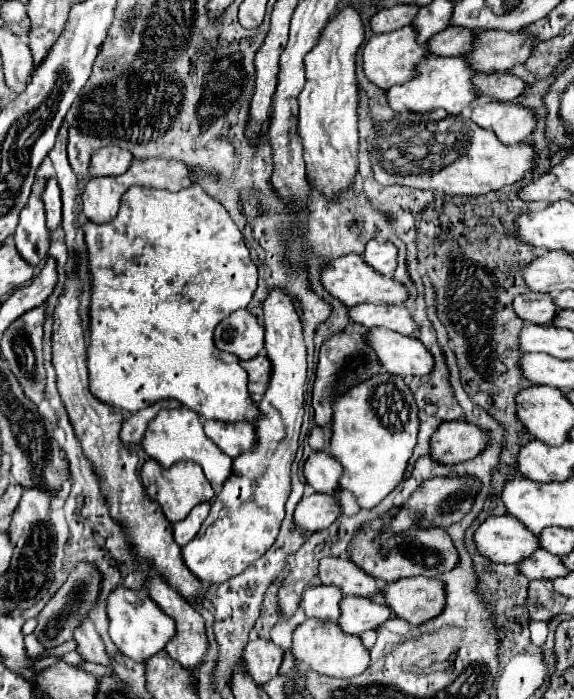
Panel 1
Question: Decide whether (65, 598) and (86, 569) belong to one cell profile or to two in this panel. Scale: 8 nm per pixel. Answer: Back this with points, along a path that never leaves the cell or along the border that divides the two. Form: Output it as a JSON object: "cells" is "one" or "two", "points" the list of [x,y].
{"cells":"one","points":[[68,598]]}

